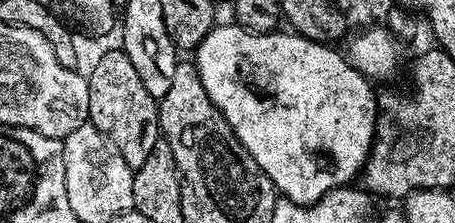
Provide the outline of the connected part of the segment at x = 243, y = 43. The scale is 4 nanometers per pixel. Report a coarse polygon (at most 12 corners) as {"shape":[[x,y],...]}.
{"shape":[[215,25],[204,92],[281,197],[359,177],[371,79],[333,45]]}

